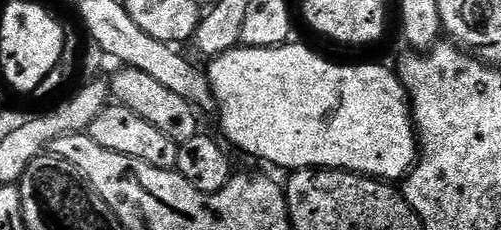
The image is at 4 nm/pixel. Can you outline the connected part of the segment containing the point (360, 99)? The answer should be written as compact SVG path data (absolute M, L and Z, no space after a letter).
M288 41L279 47L232 47L221 55L214 56L211 64L206 64L207 79L211 83L211 94L215 97L215 107L219 111L219 127L223 130L222 138L228 144L240 147L247 155L255 159L264 159L275 167L287 167L288 172L306 171L308 169L330 169L332 171L353 171L357 175L366 175L372 179L399 181L417 162L417 136L415 124L411 121L411 104L407 90L398 74L379 63L330 63L322 59L315 51L310 51L303 43Z

